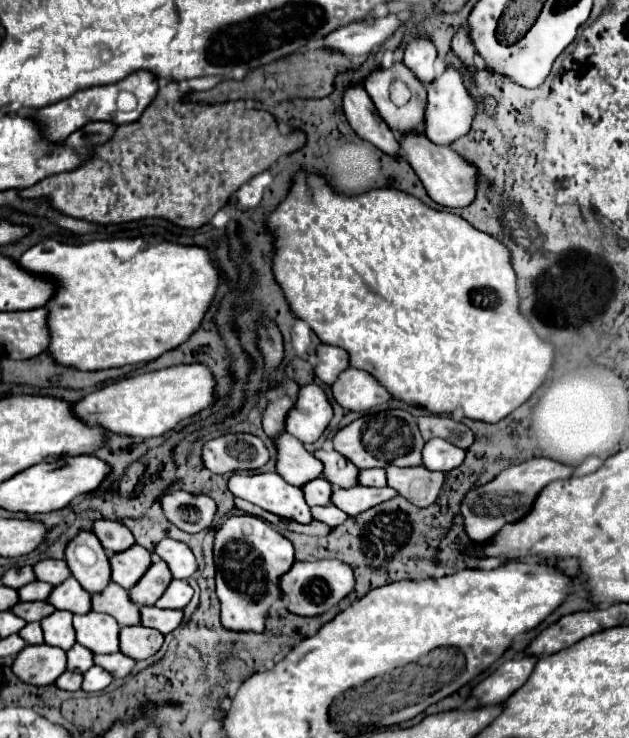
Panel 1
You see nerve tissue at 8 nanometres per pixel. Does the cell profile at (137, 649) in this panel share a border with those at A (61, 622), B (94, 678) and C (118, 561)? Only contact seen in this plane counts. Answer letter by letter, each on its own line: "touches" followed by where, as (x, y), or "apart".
A: apart
B: apart
C: apart

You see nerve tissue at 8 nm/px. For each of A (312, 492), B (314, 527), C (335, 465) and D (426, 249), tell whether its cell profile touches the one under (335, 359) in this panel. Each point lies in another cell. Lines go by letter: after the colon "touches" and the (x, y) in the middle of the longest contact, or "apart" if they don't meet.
A: apart
B: apart
C: apart
D: touches (341, 348)

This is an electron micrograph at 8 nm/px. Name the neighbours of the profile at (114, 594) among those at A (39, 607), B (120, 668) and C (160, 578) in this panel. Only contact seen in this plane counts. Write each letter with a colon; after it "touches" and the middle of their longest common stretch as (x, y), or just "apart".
A: apart
B: apart
C: touches (132, 600)

